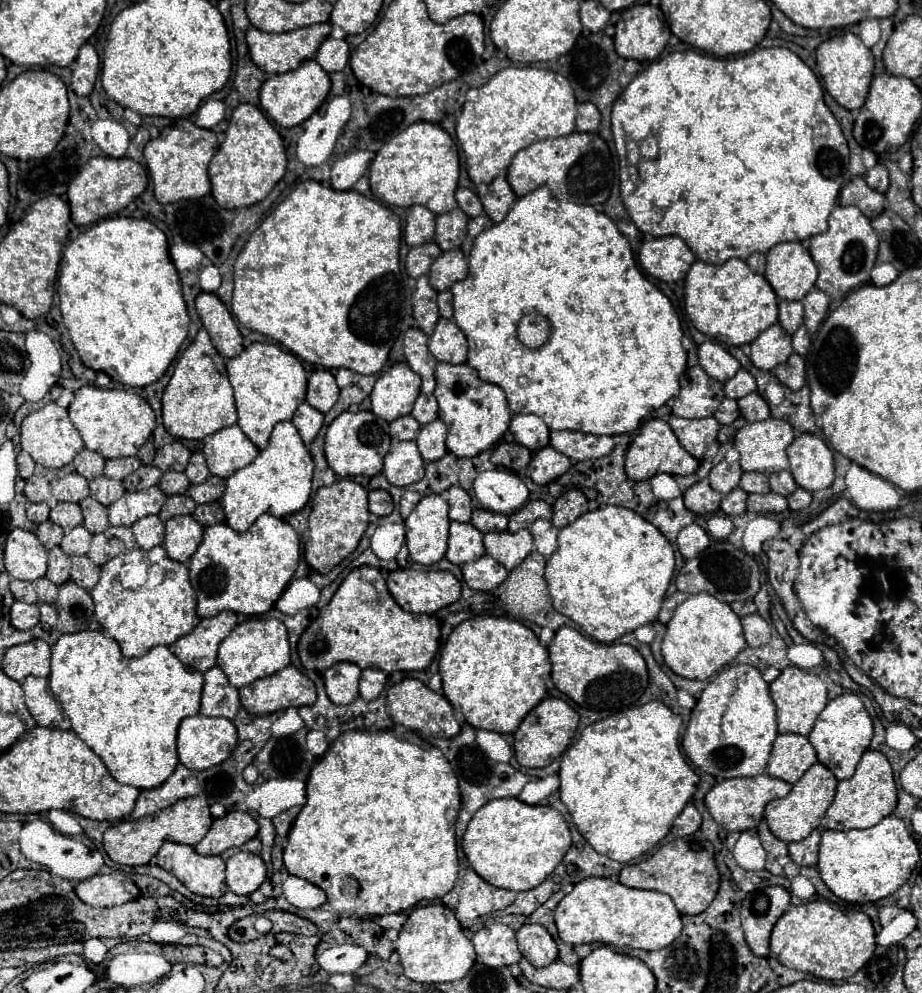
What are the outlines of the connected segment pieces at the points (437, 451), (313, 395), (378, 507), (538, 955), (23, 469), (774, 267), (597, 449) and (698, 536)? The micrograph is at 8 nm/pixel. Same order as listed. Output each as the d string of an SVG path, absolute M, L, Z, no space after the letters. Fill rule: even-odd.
M435 419L427 425L421 427L419 437L417 437L417 445L419 445L419 453L425 461L437 461L445 455L445 437L447 437L447 425L443 425L443 421Z
M315 369L309 375L307 385L307 401L311 407L319 409L321 413L327 413L339 399L339 387L335 383L335 377L325 369Z
M371 489L369 491L369 511L373 515L389 515L393 511L393 499L383 489Z
M523 923L517 929L517 945L521 953L537 967L549 965L557 955L557 943L539 923Z
M19 451L17 455L17 467L19 467L19 473L23 479L29 479L35 471L35 461L25 453L25 451Z
M783 241L767 253L767 281L781 299L803 299L817 281L817 265L799 241Z
M551 431L551 445L571 459L585 461L609 455L615 447L615 441L611 435L591 435L581 431Z
M691 523L687 525L679 537L677 537L677 547L679 547L679 553L689 559L689 557L695 557L699 551L703 551L705 547L709 545L709 535L707 531L697 525L697 523Z

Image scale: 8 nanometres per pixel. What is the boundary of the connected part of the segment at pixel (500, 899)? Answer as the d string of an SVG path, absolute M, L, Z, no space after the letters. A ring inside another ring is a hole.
M467 869L461 877L461 897L455 911L459 919L475 919L509 907L515 897L515 891L495 887L483 881L483 877L479 877L473 869Z

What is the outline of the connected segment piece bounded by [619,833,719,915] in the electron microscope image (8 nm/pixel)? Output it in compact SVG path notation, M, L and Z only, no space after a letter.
M699 833L667 841L651 857L633 865L623 865L619 881L627 887L641 887L665 893L675 901L681 913L697 915L707 909L707 905L715 899L719 889L719 873L717 867L713 865L709 849L711 843Z

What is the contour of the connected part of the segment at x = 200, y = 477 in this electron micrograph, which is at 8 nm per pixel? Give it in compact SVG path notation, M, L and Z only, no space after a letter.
M193 453L187 469L185 469L185 475L189 477L191 483L203 483L211 473L207 469L207 461L203 457L203 453Z

